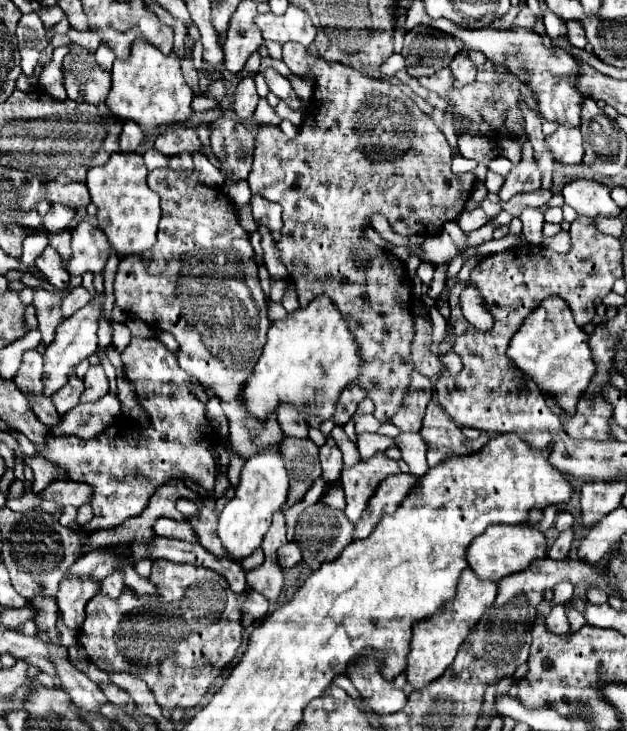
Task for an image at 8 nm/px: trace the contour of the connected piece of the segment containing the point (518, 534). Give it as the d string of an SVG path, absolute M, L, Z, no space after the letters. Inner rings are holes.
M493 525L485 529L485 533L481 533L481 537L477 537L477 541L473 541L473 545L469 545L467 549L467 561L475 575L479 579L489 579L495 583L511 573L527 569L533 559L543 557L547 557L545 535L523 525Z

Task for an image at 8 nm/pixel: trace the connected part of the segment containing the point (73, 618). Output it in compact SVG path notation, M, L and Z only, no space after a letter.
M63 579L57 593L57 603L63 615L63 623L69 623L69 629L81 629L85 619L85 605L89 597L99 593L99 583L81 581L81 579Z

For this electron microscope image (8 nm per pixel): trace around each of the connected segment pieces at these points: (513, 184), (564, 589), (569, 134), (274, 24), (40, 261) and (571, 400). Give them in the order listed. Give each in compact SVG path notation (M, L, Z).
M527 141L523 145L521 161L511 169L511 173L507 175L507 179L499 191L499 199L509 201L517 193L537 191L539 187L541 187L541 171L537 167L537 161L533 159L533 147Z
M568 581L558 583L553 588L553 599L551 601L553 606L565 604L573 598L574 586Z
M563 125L545 141L547 151L553 155L555 161L565 165L575 165L583 161L583 137L579 129L565 129Z
M289 5L285 15L257 15L257 25L261 27L263 39L277 41L281 45L287 41L297 41L303 47L309 47L317 35L309 15L295 5Z
M51 245L37 257L35 267L37 267L43 275L47 275L49 283L55 285L57 289L67 289L67 287L69 287L69 273L63 269L59 251L55 251Z
M547 297L529 317L525 317L509 343L507 357L523 379L535 383L537 391L549 395L567 415L575 413L575 405L595 373L587 335L575 325L569 305L565 305L561 297Z

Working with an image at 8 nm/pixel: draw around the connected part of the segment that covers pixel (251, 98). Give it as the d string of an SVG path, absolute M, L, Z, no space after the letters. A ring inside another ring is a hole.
M241 79L241 83L237 85L237 91L235 91L235 99L233 99L233 111L237 115L239 121L247 121L253 113L255 113L255 107L257 107L257 101L259 101L259 95L255 91L255 83L253 79Z

